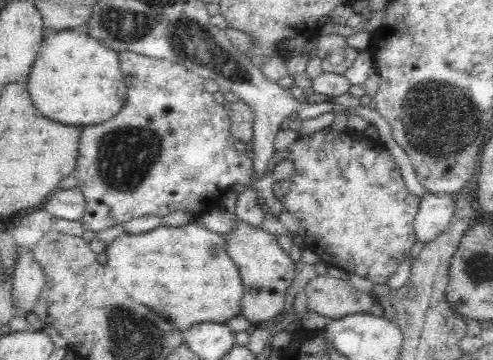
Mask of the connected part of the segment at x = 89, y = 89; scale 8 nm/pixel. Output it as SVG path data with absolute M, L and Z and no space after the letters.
M64 29L45 36L25 79L42 116L62 124L90 126L116 116L126 100L125 76L118 53L83 29Z

